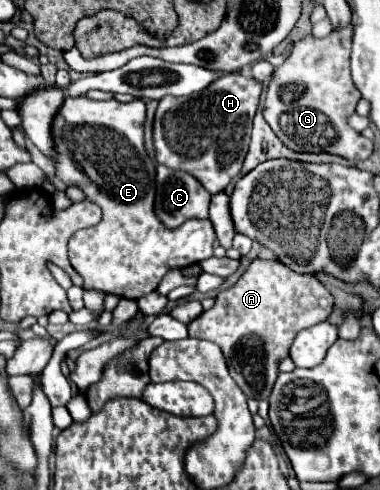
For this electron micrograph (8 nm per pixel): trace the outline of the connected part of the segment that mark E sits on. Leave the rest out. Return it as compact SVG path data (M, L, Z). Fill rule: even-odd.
M87 96L65 98L65 104L55 116L53 138L57 146L57 176L67 186L79 186L87 198L101 206L103 222L93 228L85 228L69 238L69 260L73 268L83 276L85 290L105 290L105 294L115 294L121 298L137 300L143 294L153 292L161 278L173 268L185 268L213 256L215 230L209 220L189 220L177 230L169 230L153 210L155 204L155 166L157 162L149 158L143 142L145 126L145 104L135 98L129 104L117 100L95 102Z

